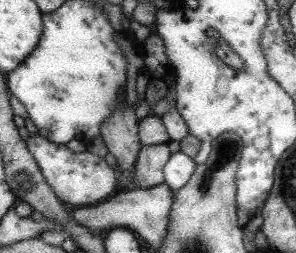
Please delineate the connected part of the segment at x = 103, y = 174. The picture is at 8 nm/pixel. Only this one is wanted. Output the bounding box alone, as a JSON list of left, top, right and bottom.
[25,128,115,207]

